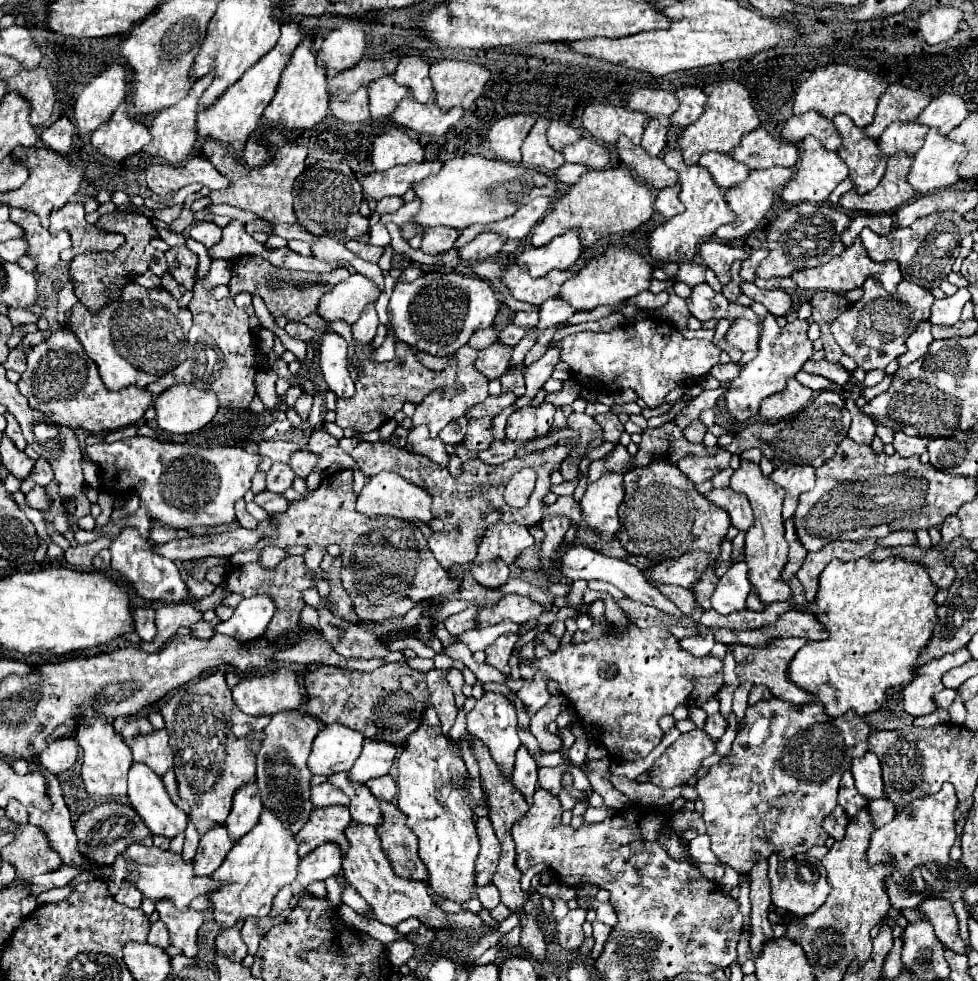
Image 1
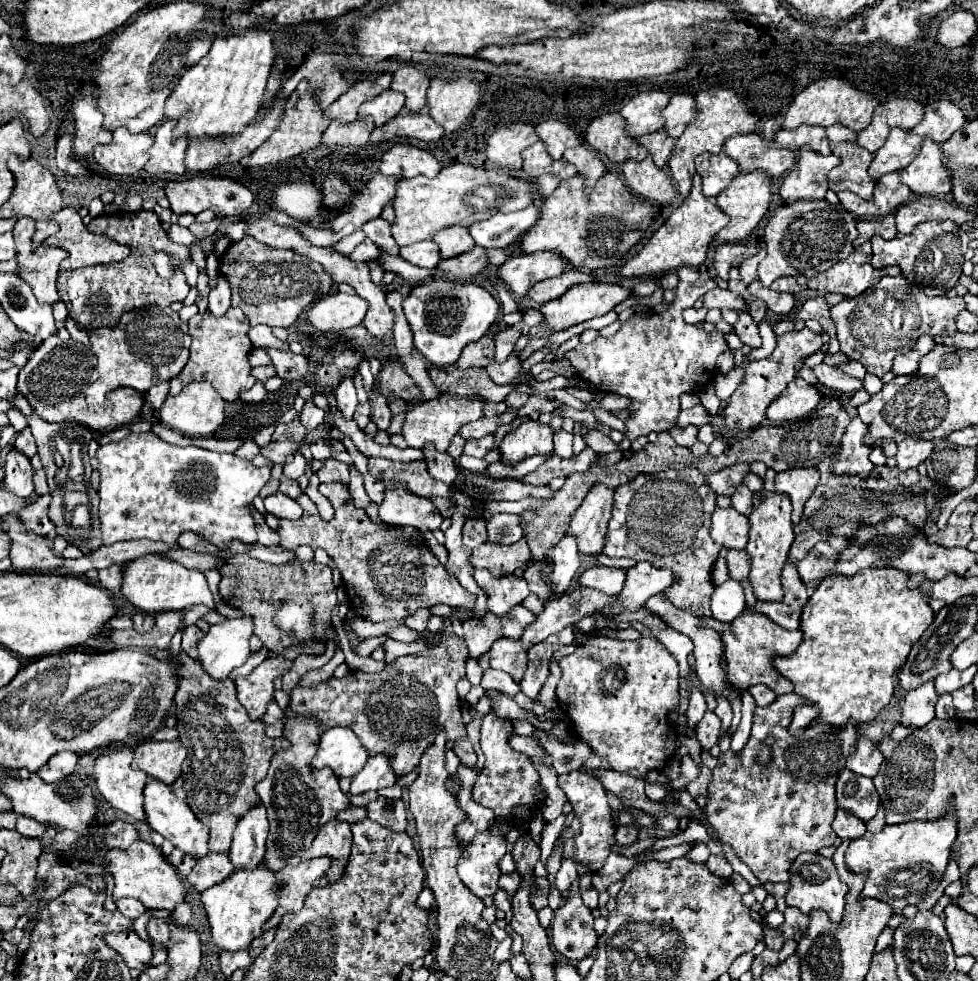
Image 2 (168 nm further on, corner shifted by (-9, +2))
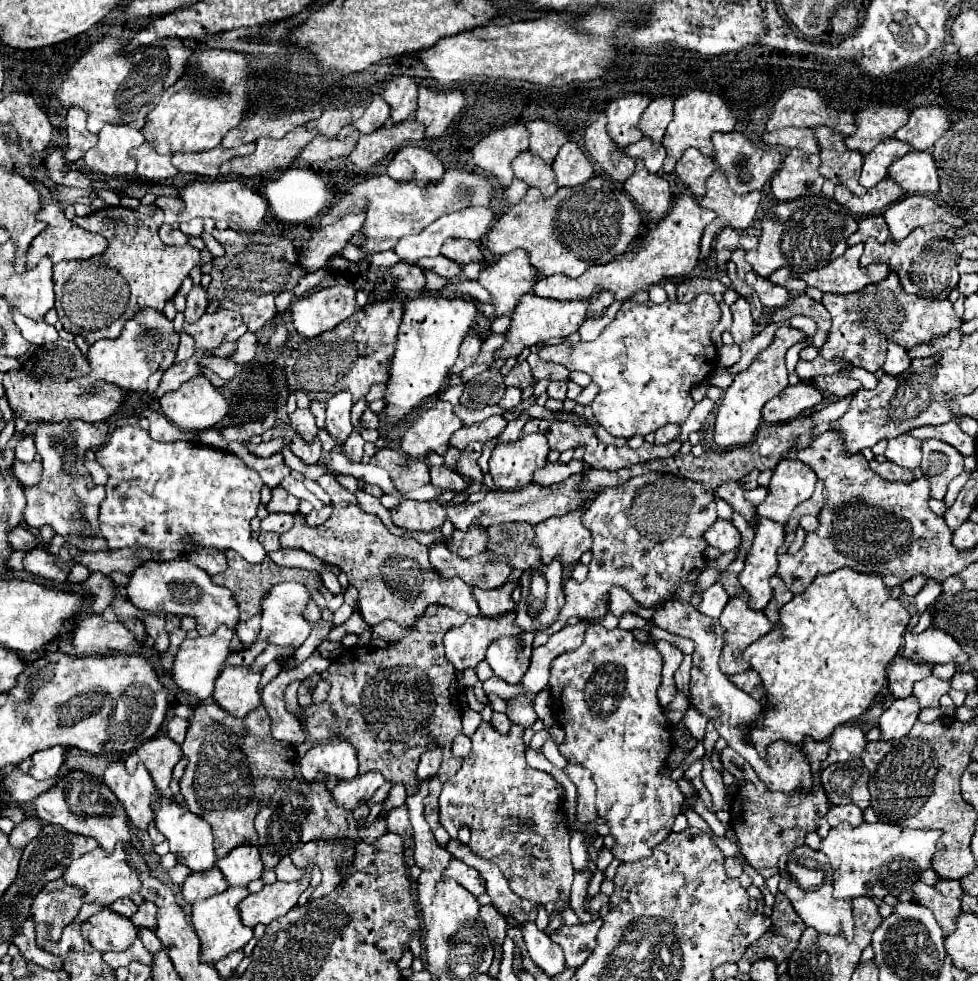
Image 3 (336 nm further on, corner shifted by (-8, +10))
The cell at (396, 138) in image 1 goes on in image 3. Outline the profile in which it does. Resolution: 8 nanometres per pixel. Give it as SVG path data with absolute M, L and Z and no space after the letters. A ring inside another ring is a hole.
M404 146L394 154L394 158L388 164L388 176L392 176L394 180L410 178L414 170L416 170L416 182L420 186L438 182L444 174L442 162L426 148Z

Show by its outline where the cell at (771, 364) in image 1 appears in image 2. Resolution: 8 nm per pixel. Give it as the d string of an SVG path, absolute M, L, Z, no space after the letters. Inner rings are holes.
M803 328L799 332L787 332L777 336L777 346L773 350L773 354L769 358L757 360L747 364L745 368L745 378L739 384L739 388L733 392L733 396L729 398L727 408L723 410L725 416L725 426L737 434L737 432L745 432L745 430L753 430L757 428L761 422L765 422L765 410L767 406L787 388L787 384L795 378L795 364L797 360L811 356L813 352L817 352L821 348L823 340L819 334L811 332L809 328Z

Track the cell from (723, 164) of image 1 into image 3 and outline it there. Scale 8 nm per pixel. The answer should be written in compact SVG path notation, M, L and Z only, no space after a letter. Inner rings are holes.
M688 148L682 158L676 164L674 174L696 194L696 198L702 198L706 192L706 180L716 170L716 162L710 156L704 156L696 148Z

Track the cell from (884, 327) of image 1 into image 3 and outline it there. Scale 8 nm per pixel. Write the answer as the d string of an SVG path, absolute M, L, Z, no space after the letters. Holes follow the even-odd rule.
M890 274L878 284L870 284L852 294L826 294L822 304L832 314L832 328L828 334L828 342L820 348L824 358L844 358L854 366L866 368L868 372L876 372L884 366L884 356L888 344L900 344L904 348L914 348L916 344L930 342L940 334L947 334L962 324L952 302L922 298L916 294L906 294L898 274Z

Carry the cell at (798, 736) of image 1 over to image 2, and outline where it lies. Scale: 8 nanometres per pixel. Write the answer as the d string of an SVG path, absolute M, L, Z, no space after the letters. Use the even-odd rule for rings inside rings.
M783 694L777 696L773 704L765 708L755 708L749 742L745 744L741 754L721 754L719 764L713 770L713 778L709 782L711 798L707 800L705 816L717 830L719 838L733 846L739 860L751 868L759 882L787 882L789 866L799 854L817 852L823 846L831 846L835 840L835 832L831 830L831 822L837 812L835 780L837 774L845 768L845 760L851 754L851 750L855 750L857 732L851 724L835 730L815 722L801 736L791 736L787 726L791 724L793 708L799 704L803 704L803 698L799 698L797 694ZM763 744L771 746L773 756L773 762L767 768L761 768L755 762L755 756Z

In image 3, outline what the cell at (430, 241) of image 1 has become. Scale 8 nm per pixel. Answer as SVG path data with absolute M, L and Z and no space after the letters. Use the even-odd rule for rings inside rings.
M448 238L442 246L442 254L446 258L452 258L454 262L460 262L460 264L468 264L470 260L482 260L482 252L480 248L470 242L470 240L464 240L464 238Z

